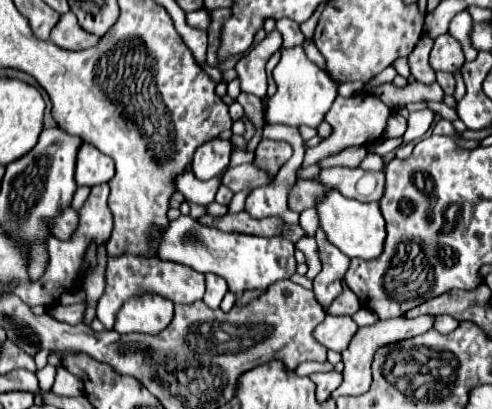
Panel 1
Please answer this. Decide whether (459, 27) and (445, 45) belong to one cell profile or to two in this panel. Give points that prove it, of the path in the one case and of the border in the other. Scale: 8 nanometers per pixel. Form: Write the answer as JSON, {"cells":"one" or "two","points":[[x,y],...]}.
{"cells":"two","points":[[447,34],[450,34],[454,39],[457,39],[460,42],[462,51],[464,52],[465,62]]}

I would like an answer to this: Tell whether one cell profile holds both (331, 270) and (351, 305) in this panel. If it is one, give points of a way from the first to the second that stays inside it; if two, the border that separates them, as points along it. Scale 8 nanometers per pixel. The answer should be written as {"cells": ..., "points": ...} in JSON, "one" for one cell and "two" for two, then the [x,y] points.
{"cells":"two","points":[[326,309],[332,304],[332,301],[334,301],[334,299],[336,299],[338,295],[342,294],[343,289]]}

